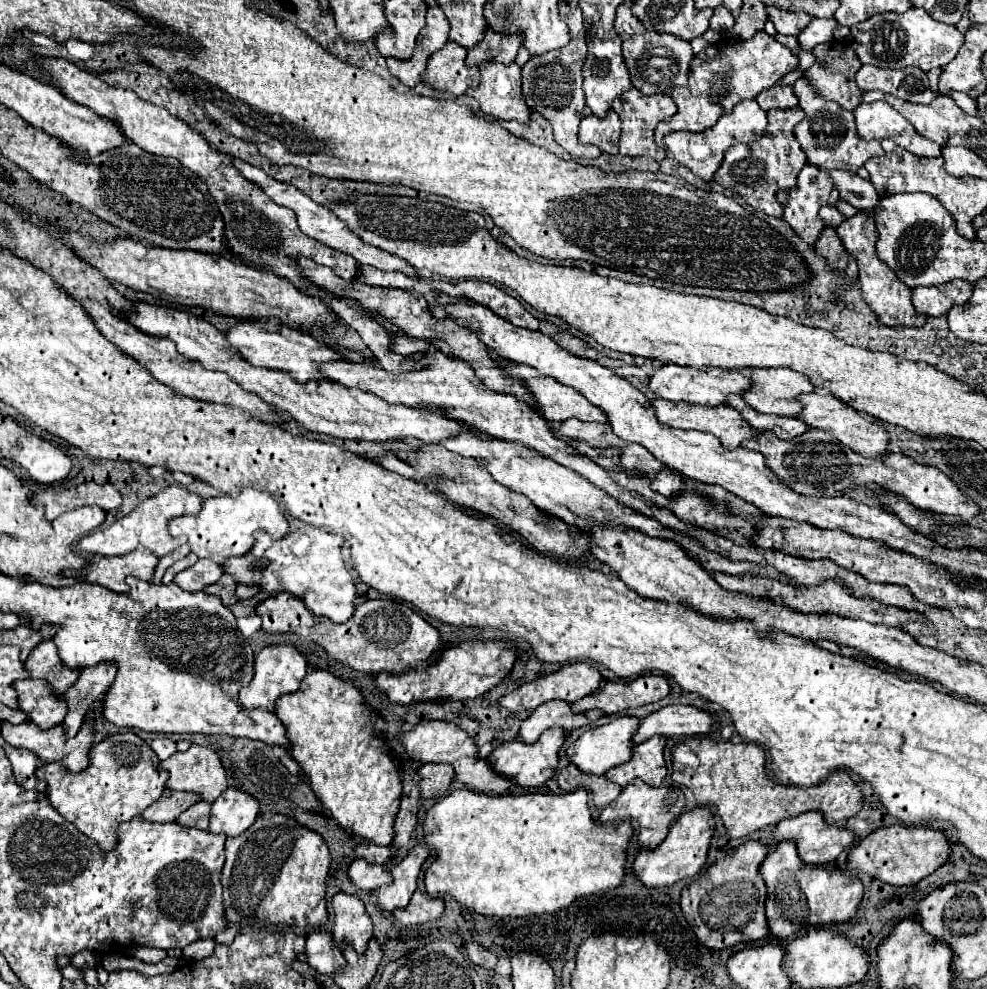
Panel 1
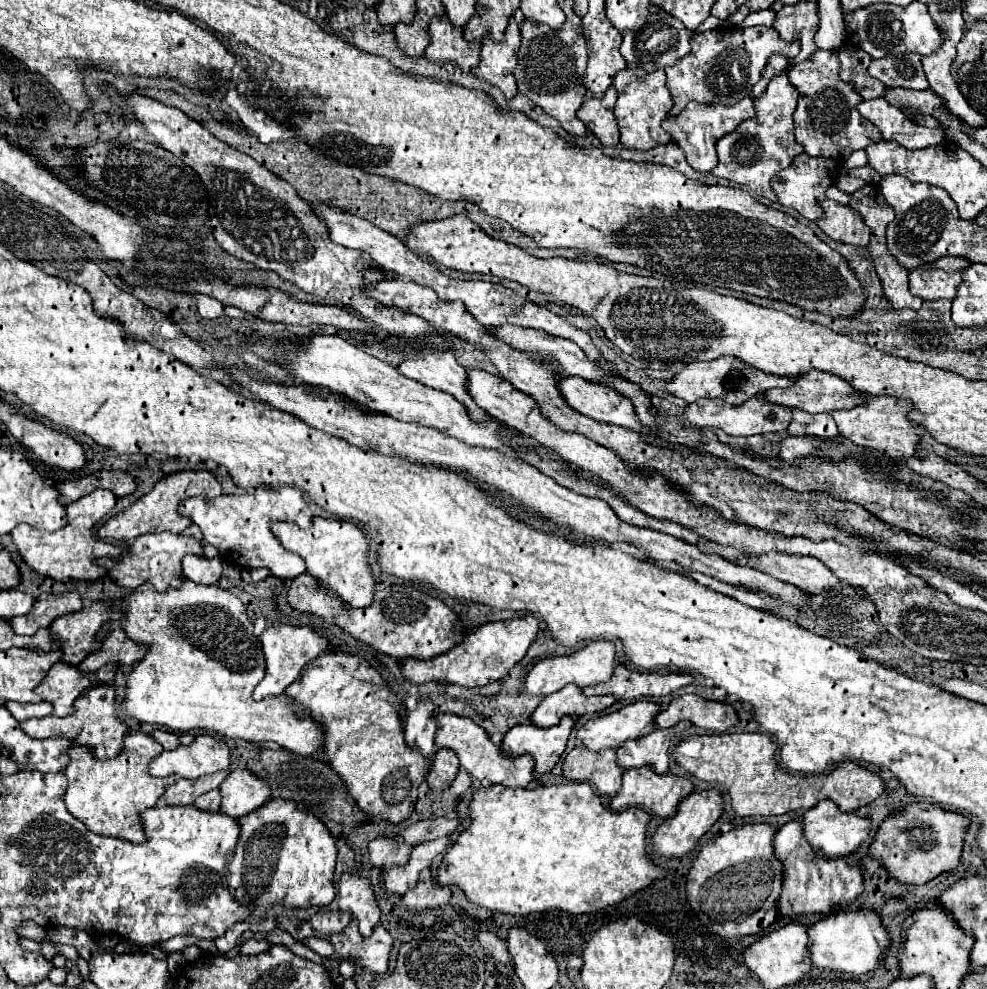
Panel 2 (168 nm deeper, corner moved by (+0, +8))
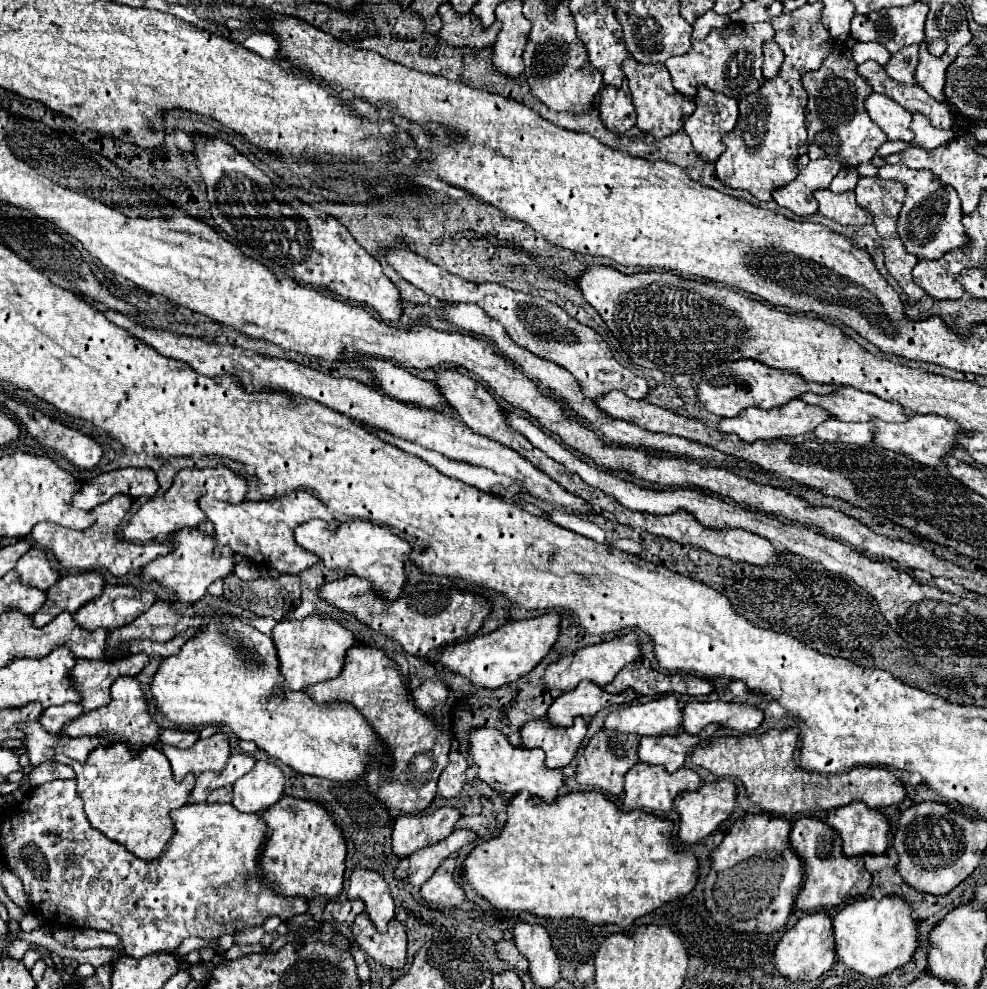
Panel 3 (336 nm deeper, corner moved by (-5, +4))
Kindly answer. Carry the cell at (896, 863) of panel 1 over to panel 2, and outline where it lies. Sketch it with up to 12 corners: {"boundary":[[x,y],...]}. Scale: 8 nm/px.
{"boundary":[[930,802],[888,816],[868,854],[902,884],[956,868],[968,818]]}

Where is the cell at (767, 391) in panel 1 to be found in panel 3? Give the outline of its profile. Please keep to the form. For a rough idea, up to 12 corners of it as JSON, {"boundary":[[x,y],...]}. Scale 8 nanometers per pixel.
{"boundary":[[839,386],[827,396],[805,394],[843,422],[903,422],[897,402]]}

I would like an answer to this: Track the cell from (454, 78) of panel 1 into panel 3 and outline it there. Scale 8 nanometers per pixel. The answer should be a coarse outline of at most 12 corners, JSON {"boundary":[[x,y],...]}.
{"boundary":[[439,6],[439,36],[449,46],[491,46],[499,22],[483,28],[473,12]]}

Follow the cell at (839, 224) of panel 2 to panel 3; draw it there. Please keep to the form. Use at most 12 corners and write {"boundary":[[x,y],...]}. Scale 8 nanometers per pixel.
{"boundary":[[815,190],[819,212],[843,226],[865,226],[871,214],[853,192]]}

